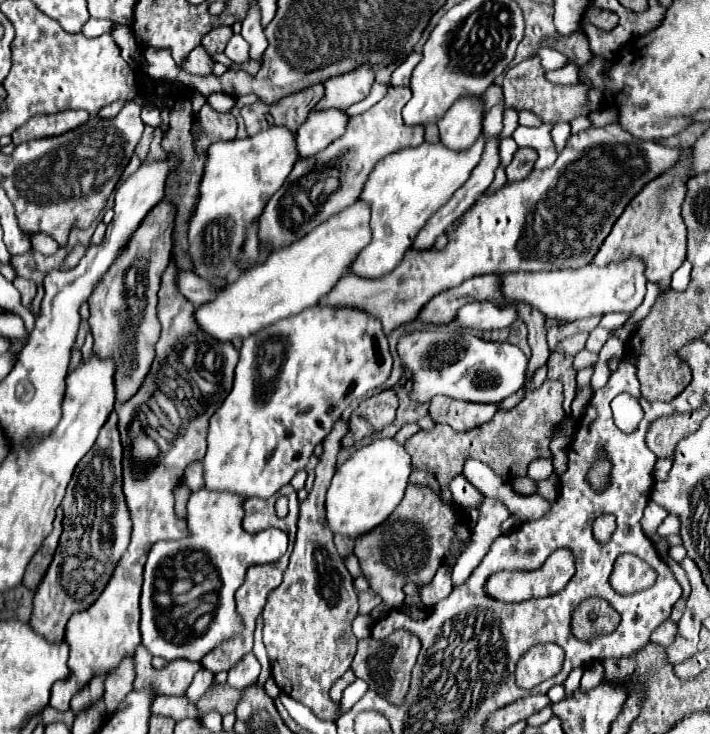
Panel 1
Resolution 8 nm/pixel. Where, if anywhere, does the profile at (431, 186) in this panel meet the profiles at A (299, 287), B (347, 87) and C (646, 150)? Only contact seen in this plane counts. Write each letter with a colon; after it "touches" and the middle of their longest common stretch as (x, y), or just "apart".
A: touches (370, 230)
B: apart
C: touches (386, 273)

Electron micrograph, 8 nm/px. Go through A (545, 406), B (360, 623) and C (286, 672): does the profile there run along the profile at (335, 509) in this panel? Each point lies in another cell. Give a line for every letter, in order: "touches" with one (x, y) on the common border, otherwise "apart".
A: touches (411, 462)
B: apart
C: touches (324, 502)

